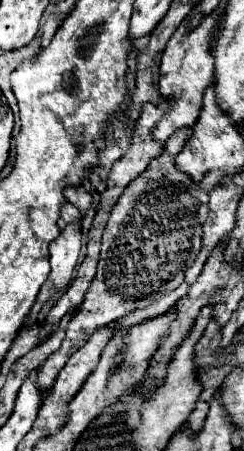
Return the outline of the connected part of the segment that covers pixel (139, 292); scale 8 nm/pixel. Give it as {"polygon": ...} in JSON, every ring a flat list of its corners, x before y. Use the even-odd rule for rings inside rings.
{"polygon":[[169,154,151,160,147,174,139,174,139,178,127,186,103,230,97,272,85,300,79,312,69,320,61,348,51,354,39,370,41,390,51,390,59,370,69,356,89,340,93,330,111,324,115,318,139,306,149,306,183,282,183,272,195,260,195,254,199,254,201,226,209,214,207,202,207,190,199,190,187,174,179,172]]}

